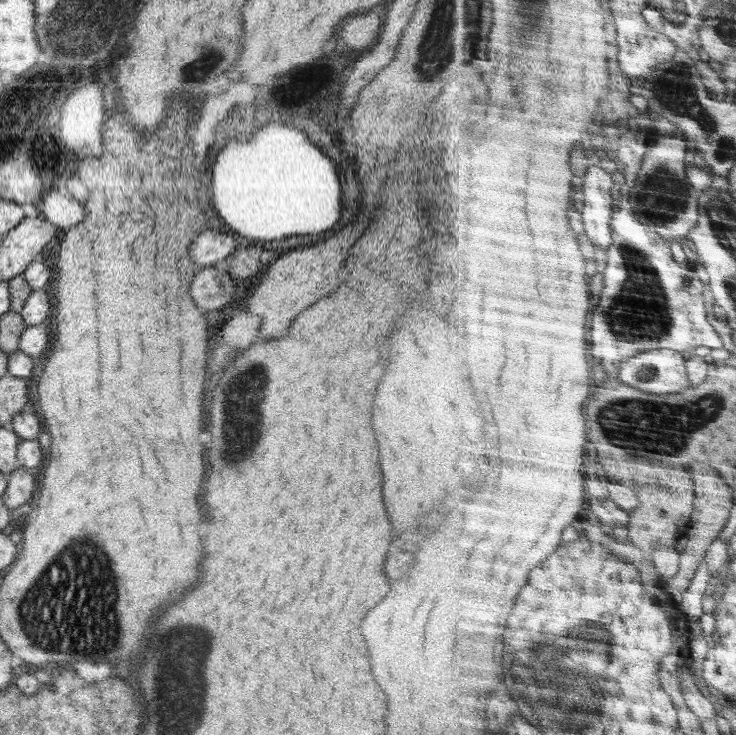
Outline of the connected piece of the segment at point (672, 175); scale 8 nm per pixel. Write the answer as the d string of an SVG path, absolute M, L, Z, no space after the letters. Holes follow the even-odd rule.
M677 128L674 136L662 136L656 144L649 148L644 159L644 168L640 171L636 190L632 192L632 206L640 220L648 226L656 228L660 236L668 242L674 240L680 242L696 228L701 217L699 200L701 194L690 180L688 169L690 164L686 162L688 149L691 147L685 132ZM660 220L660 222L658 222Z

